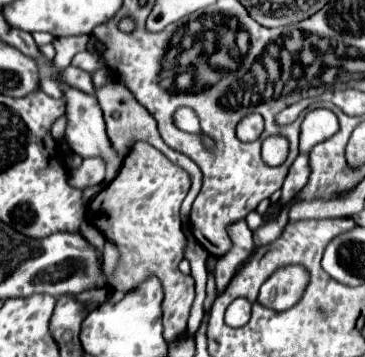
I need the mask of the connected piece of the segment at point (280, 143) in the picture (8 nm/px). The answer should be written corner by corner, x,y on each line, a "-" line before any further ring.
275,134
275,136
269,136
263,140
261,156
263,156
265,164
281,166
287,160
287,154
289,154
289,142
285,136

